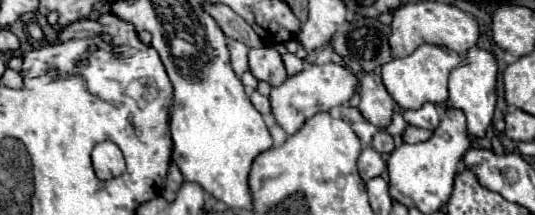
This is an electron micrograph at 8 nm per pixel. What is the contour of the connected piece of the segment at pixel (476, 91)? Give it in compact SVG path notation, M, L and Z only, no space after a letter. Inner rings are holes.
M472 48L468 54L468 64L462 68L456 68L450 74L448 80L448 100L446 100L446 108L460 108L466 116L466 130L470 138L484 138L488 126L492 124L492 116L494 116L494 106L496 106L496 74L498 74L498 66L496 66L496 58L494 54L482 50L482 48Z

